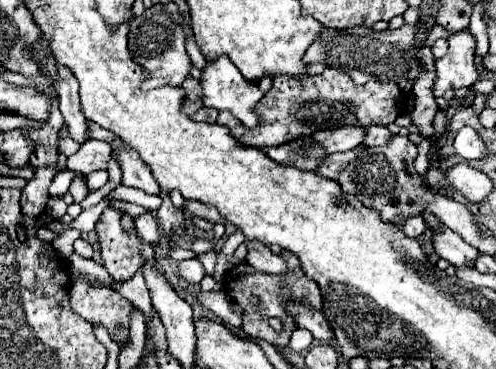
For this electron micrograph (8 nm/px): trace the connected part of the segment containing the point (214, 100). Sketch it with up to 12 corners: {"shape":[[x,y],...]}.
{"shape":[[228,58],[208,62],[200,84],[204,106],[260,126],[264,94]]}

